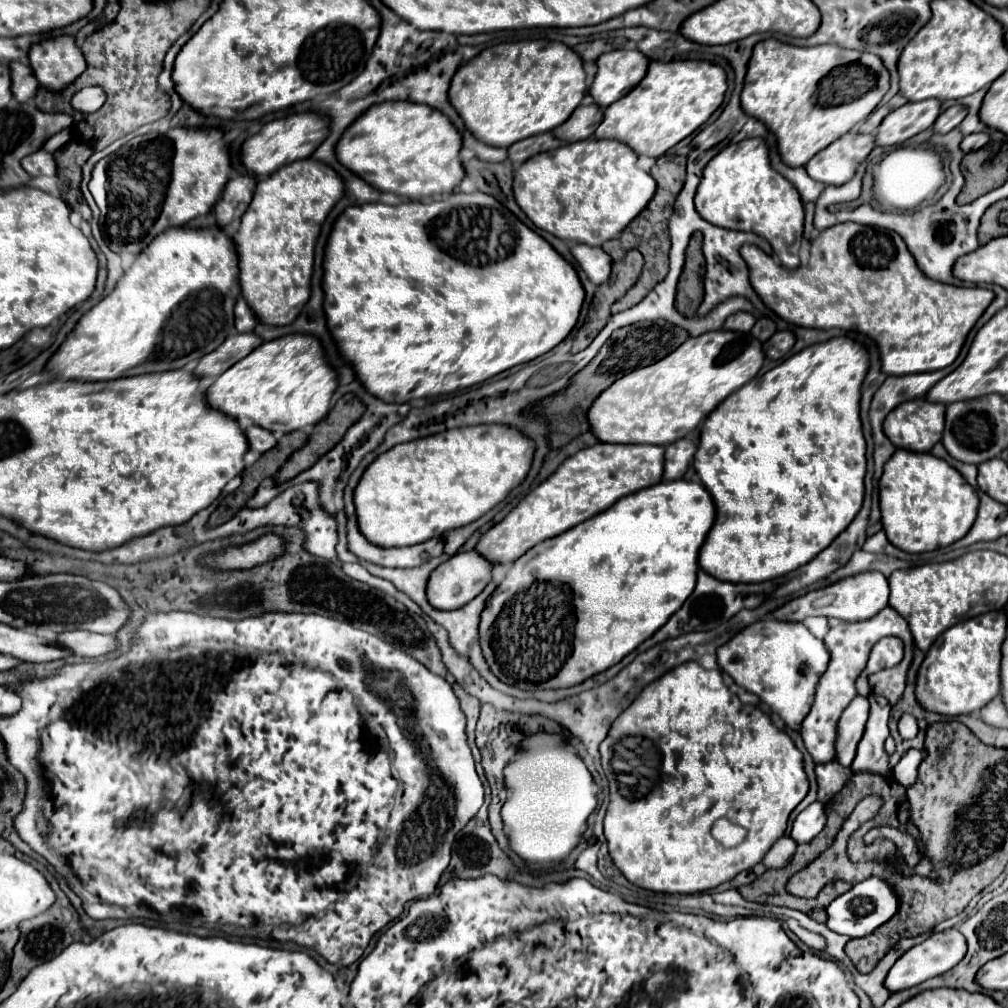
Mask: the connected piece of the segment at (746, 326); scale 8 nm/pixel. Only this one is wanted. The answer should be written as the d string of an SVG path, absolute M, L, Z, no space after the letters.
M734 313L724 321L726 331L738 331L738 333L748 333L754 325L754 317L750 313Z

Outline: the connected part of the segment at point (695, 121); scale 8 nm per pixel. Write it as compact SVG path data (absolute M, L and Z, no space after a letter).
M652 61L646 77L622 99L606 107L596 139L618 139L638 155L662 157L668 149L694 133L724 101L726 73L708 61Z

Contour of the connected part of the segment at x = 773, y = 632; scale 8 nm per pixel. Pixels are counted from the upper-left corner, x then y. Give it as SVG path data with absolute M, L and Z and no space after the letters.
M762 619L744 627L722 645L716 655L722 671L726 671L740 687L758 695L794 731L800 731L802 719L810 713L816 683L830 661L826 645L802 623L786 623L778 619Z

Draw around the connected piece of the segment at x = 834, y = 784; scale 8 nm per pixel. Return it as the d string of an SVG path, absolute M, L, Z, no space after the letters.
M838 761L816 765L816 769L814 769L816 781L818 781L818 797L816 797L816 801L826 803L828 799L832 799L846 785L846 779L848 779L846 771L848 769L842 767Z

